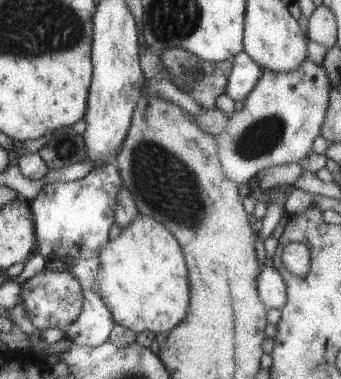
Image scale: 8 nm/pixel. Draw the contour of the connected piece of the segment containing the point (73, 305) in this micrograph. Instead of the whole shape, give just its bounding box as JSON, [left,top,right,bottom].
[21,270,84,331]

